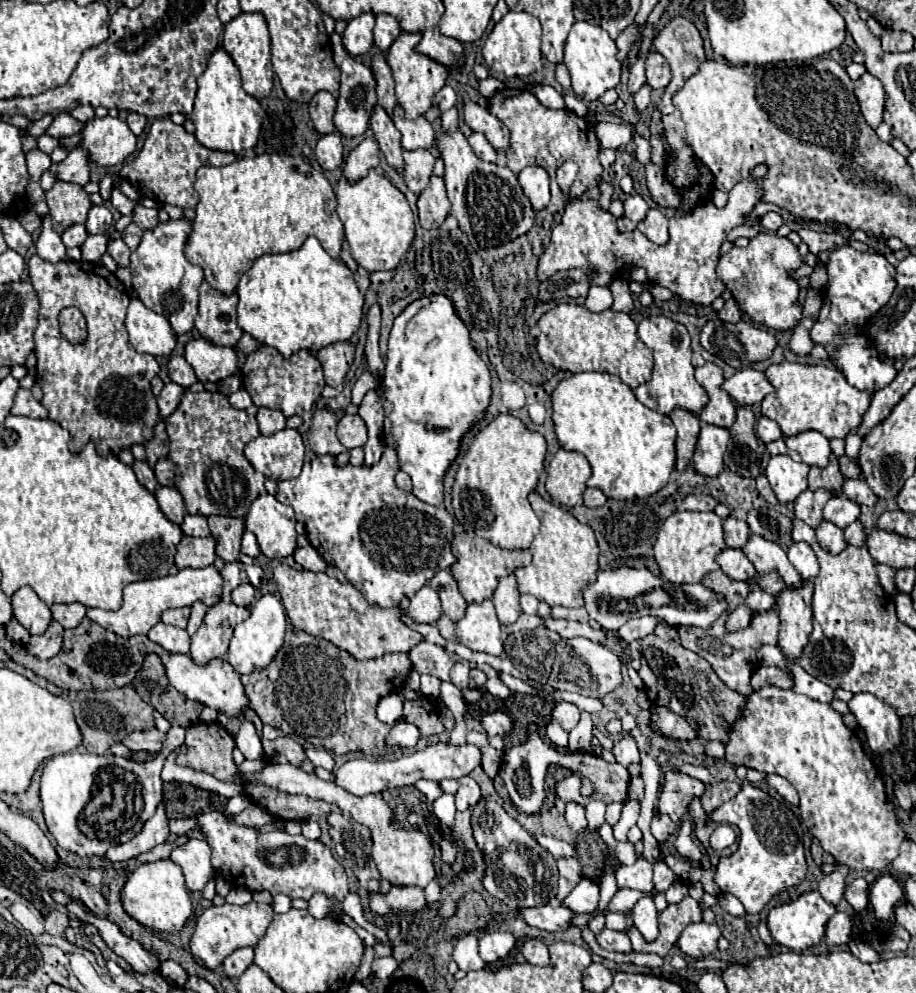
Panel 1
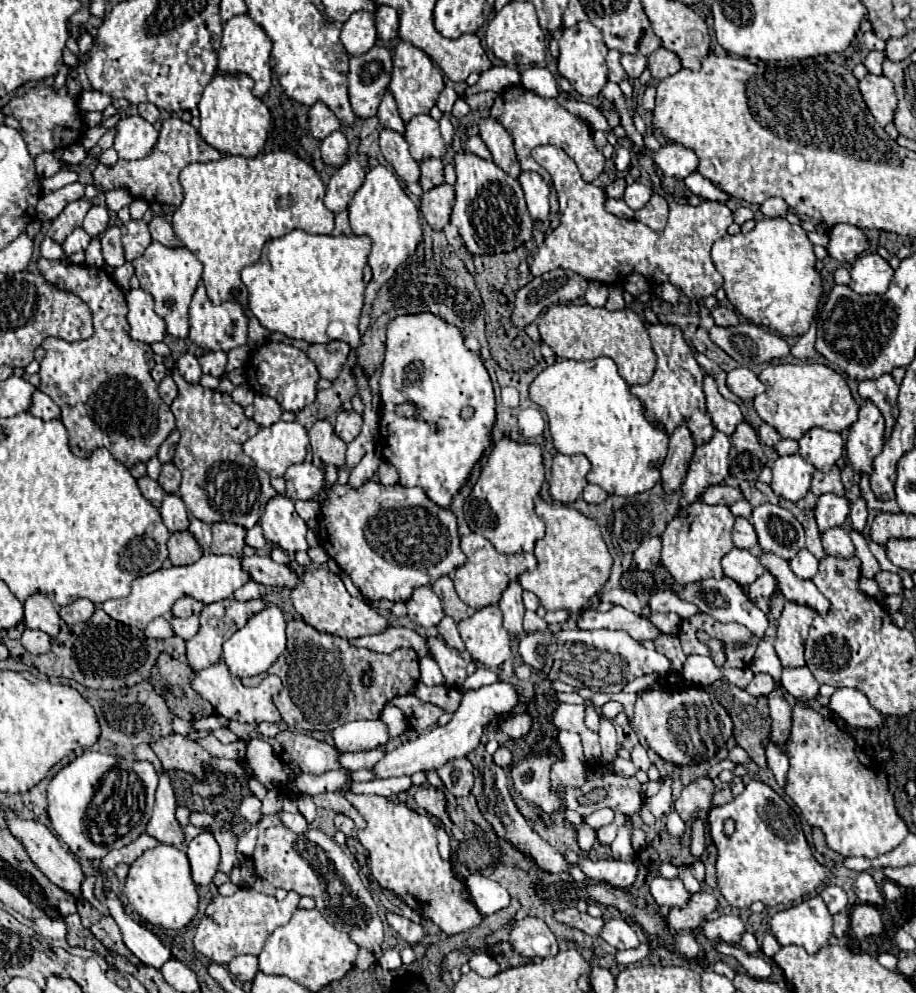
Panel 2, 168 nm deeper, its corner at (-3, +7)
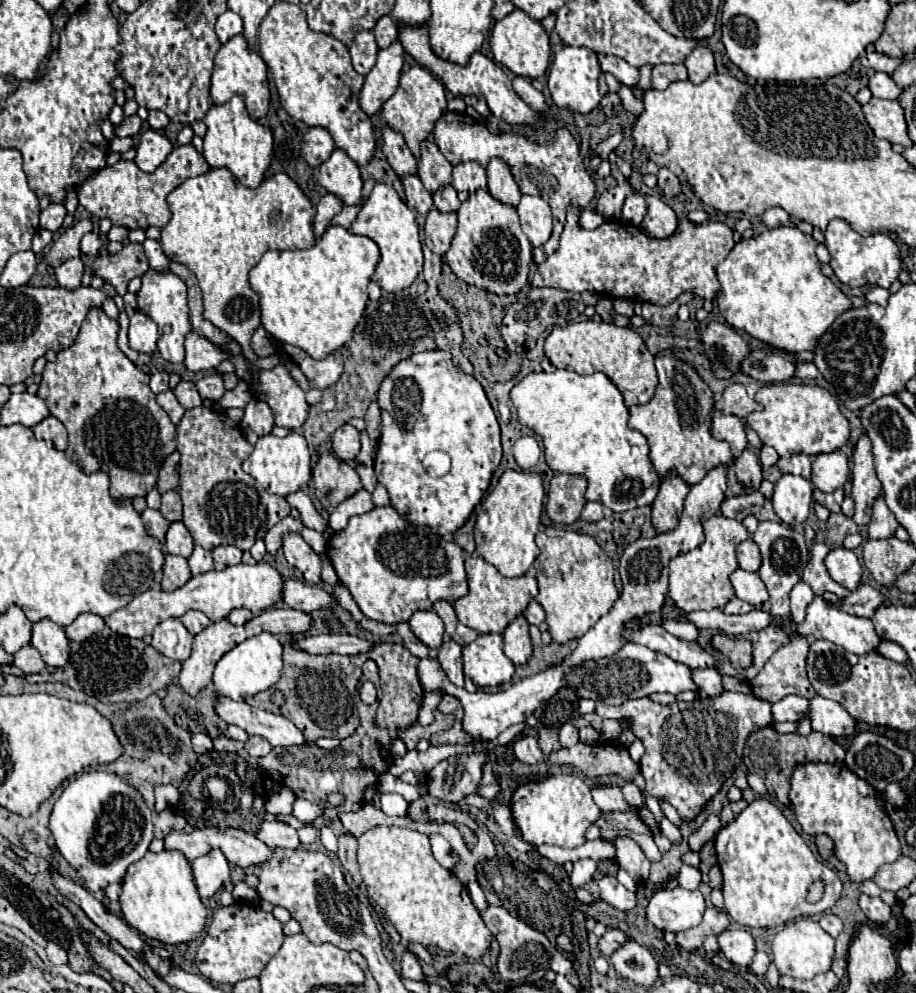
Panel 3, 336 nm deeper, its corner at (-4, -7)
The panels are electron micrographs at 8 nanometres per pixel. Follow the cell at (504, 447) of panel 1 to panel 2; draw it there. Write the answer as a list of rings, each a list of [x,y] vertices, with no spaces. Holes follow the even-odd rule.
[[[503,438],[493,446],[465,506],[465,520],[469,528],[485,536],[497,552],[533,552],[535,542],[543,538],[545,532],[545,524],[535,514],[535,498],[539,496],[543,482],[545,470],[541,462],[541,448],[533,442],[519,444],[511,438]]]

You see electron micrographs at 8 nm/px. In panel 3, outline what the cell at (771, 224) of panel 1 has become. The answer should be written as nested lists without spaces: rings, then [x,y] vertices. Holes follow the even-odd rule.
[[[768,208],[768,210],[762,214],[762,222],[764,222],[768,228],[778,228],[778,226],[790,224],[790,216],[788,216],[782,208]]]

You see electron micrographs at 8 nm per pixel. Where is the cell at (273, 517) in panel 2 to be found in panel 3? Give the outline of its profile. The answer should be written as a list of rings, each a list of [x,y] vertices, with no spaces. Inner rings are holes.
[[[286,532],[282,536],[282,552],[292,568],[302,570],[304,580],[310,584],[320,584],[320,556],[304,542],[298,532]]]

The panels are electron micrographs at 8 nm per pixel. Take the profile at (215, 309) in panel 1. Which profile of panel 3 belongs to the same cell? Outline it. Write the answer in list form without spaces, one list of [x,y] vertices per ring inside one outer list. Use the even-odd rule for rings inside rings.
[[[190,330],[186,334],[186,368],[190,372],[206,372],[216,370],[222,360],[228,360],[232,356],[242,354],[242,346],[236,340],[230,340],[226,346],[216,346],[206,336],[198,334],[196,330]]]

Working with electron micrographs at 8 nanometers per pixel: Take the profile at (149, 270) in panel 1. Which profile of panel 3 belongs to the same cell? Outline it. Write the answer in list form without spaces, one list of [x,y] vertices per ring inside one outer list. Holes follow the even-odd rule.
[[[148,270],[142,276],[142,288],[136,296],[138,296],[138,308],[158,324],[160,356],[168,362],[184,362],[184,336],[192,330],[188,320],[186,284],[170,270],[162,270],[162,272]]]

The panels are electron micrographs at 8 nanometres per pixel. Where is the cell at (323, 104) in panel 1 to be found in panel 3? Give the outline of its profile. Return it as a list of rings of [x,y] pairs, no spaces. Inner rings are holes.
[[[316,126],[316,128],[308,128],[308,132],[302,138],[302,152],[306,156],[306,162],[310,166],[320,166],[324,160],[330,158],[330,154],[334,152],[334,140],[330,136],[328,130]]]

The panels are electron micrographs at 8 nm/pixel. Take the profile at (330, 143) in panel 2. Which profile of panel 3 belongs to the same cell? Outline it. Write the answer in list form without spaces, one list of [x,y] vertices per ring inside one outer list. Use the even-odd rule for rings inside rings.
[[[334,150],[332,156],[320,164],[318,182],[328,192],[340,196],[344,204],[358,204],[362,198],[362,178],[358,164],[344,150]]]

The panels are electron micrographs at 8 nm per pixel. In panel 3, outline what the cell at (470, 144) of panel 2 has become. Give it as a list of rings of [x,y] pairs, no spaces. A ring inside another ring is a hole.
[[[460,162],[452,168],[452,186],[460,192],[472,192],[486,186],[486,170],[478,162]]]

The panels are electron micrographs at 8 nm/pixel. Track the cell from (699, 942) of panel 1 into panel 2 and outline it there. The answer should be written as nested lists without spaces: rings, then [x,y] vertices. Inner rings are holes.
[[[721,914],[717,920],[705,922],[703,926],[703,932],[709,940],[723,940],[727,944],[739,944],[745,930],[747,924],[737,914]]]

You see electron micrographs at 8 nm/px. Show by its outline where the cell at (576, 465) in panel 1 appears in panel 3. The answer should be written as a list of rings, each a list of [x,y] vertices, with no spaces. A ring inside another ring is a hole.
[[[556,474],[550,480],[550,492],[548,492],[548,504],[546,504],[546,514],[554,524],[572,524],[580,518],[580,512],[586,504],[584,492],[586,492],[588,480],[584,476],[576,474]]]

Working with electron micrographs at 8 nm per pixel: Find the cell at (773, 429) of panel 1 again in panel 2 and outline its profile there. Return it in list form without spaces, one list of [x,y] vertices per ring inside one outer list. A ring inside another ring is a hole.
[[[761,424],[759,426],[759,440],[765,444],[765,446],[775,446],[779,442],[779,434],[775,432],[775,428],[771,428],[769,424]]]

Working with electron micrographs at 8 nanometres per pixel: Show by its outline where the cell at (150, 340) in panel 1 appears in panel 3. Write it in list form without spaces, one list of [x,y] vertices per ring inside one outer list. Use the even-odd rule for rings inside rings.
[[[136,312],[136,314],[130,316],[128,338],[130,338],[130,348],[132,350],[152,354],[156,350],[156,342],[160,338],[160,334],[158,334],[158,328],[156,328],[154,320],[150,320],[142,312]]]

